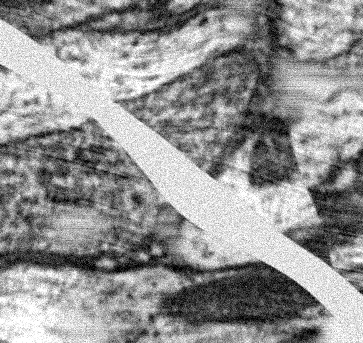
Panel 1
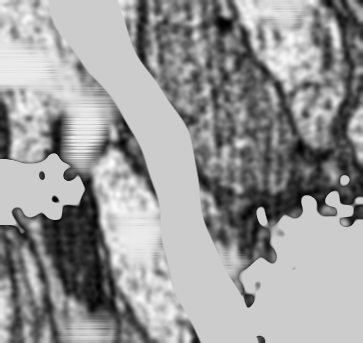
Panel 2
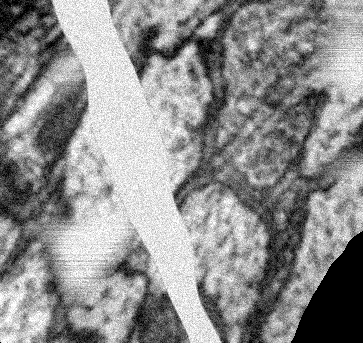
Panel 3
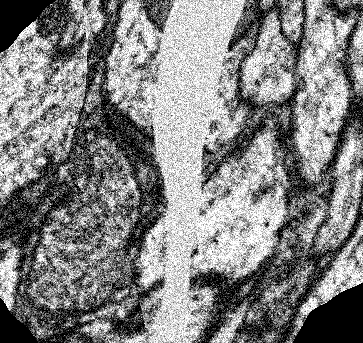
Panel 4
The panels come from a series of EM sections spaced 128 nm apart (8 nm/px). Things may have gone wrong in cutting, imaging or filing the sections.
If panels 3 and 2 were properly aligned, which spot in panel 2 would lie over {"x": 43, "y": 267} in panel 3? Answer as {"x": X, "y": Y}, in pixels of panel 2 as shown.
{"x": 161, "y": 341}

